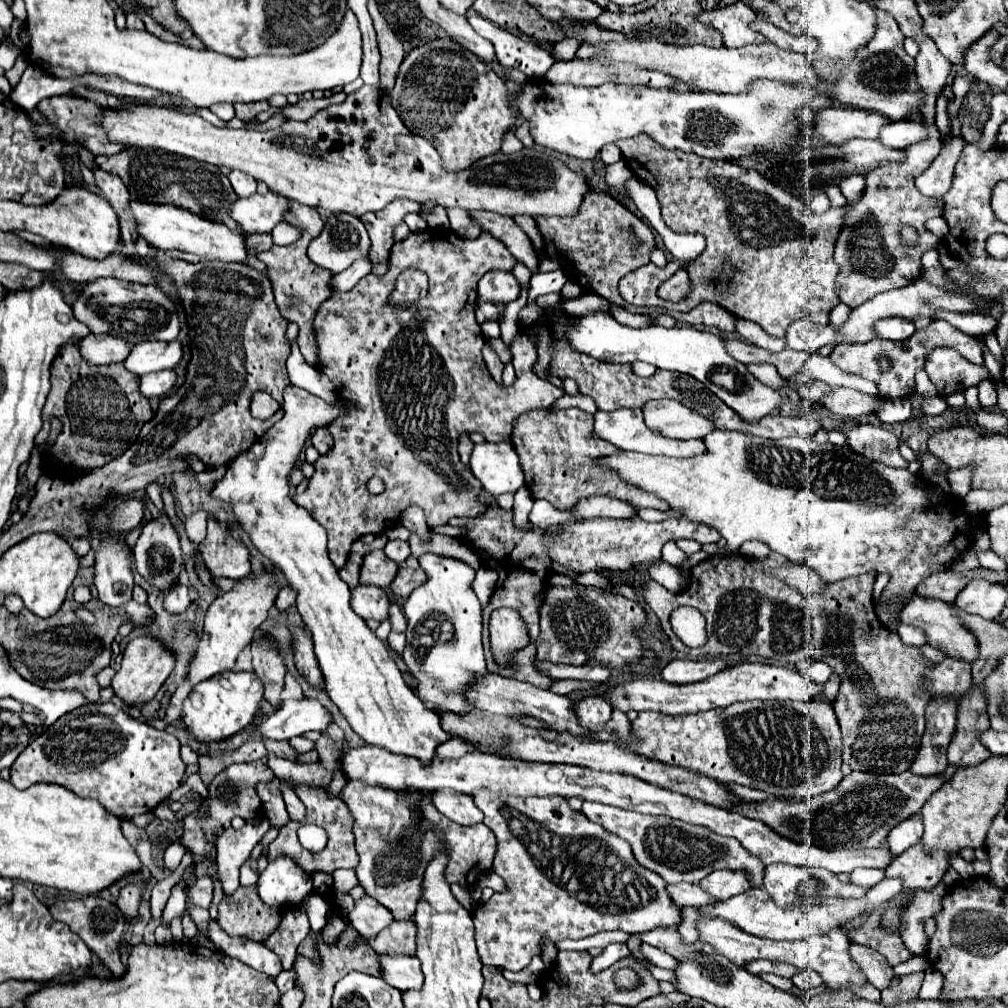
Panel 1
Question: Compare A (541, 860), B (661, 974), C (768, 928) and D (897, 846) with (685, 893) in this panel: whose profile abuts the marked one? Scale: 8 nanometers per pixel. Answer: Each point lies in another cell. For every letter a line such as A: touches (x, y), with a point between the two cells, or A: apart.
A: touches (669, 896)
B: apart
C: touches (706, 905)
D: apart

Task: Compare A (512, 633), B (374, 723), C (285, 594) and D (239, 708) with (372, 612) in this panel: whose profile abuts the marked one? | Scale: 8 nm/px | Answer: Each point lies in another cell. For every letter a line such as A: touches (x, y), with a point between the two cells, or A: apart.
A: apart
B: touches (353, 609)
C: apart
D: apart

